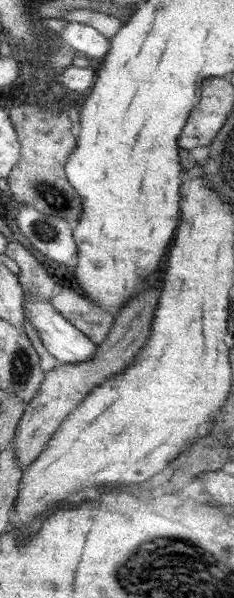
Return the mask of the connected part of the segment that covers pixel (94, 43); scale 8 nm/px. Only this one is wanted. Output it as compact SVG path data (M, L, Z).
M67 22L58 36L75 51L84 52L87 57L93 58L105 58L113 43L111 38L107 38L96 28L80 22Z

